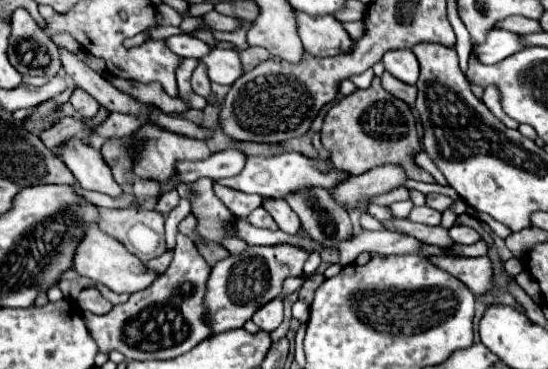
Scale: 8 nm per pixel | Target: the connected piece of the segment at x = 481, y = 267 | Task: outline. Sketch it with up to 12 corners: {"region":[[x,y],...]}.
{"region":[[430,257],[472,293],[492,287],[488,257]]}

